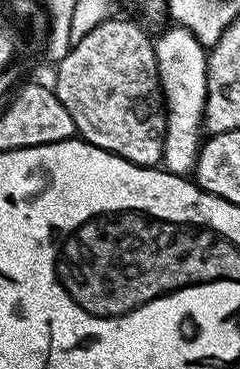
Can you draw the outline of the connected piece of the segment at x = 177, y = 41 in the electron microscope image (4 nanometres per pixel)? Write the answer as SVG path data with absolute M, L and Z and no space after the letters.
M170 25L161 36L156 36L153 48L157 58L157 76L161 78L161 93L165 101L165 144L161 154L164 170L172 175L188 176L197 166L197 154L203 142L205 101L207 93L207 51L185 27Z

